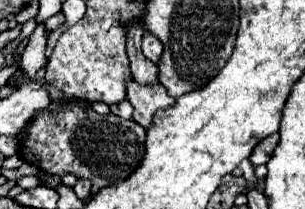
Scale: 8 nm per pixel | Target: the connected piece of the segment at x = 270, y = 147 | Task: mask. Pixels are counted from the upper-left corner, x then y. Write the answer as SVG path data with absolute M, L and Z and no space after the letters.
M272 133L270 137L266 137L266 139L262 139L256 147L254 147L254 151L252 151L252 155L250 155L250 163L252 165L260 165L260 163L268 163L268 159L272 157L272 151L274 151L274 147L278 145L278 133Z

